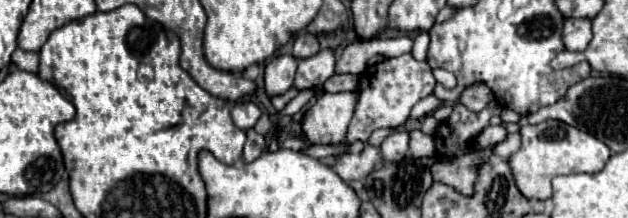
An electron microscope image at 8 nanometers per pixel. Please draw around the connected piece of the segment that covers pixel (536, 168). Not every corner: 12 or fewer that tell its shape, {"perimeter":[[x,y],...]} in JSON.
{"perimeter":[[548,119],[520,127],[510,169],[526,199],[562,173],[598,173],[610,149]]}

